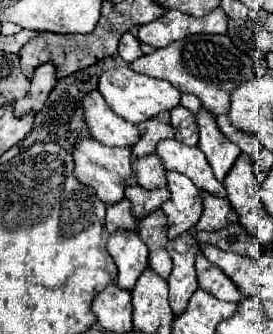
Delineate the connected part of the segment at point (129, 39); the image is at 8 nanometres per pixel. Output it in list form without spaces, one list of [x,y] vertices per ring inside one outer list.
[[[125,34],[121,40],[119,40],[119,56],[125,60],[125,62],[133,62],[137,58],[143,56],[141,48],[139,48],[139,40],[133,36],[133,34]]]

